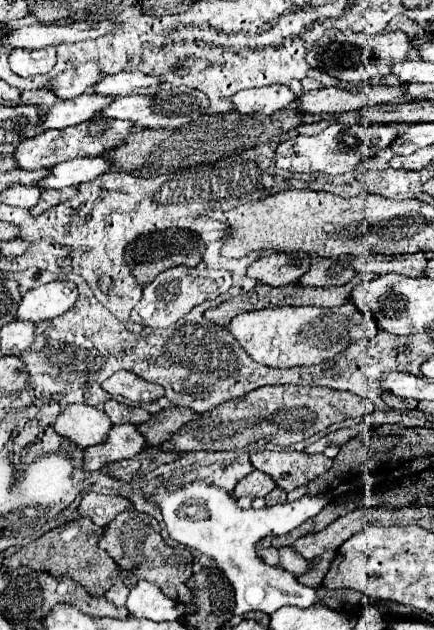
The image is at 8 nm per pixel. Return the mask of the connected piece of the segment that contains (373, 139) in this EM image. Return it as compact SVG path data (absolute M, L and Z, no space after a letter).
M335 122L327 126L317 136L293 136L291 140L279 144L275 152L275 164L289 172L325 172L343 174L355 170L365 158L373 158L375 152L385 150L399 136L397 124L351 124L345 126Z

